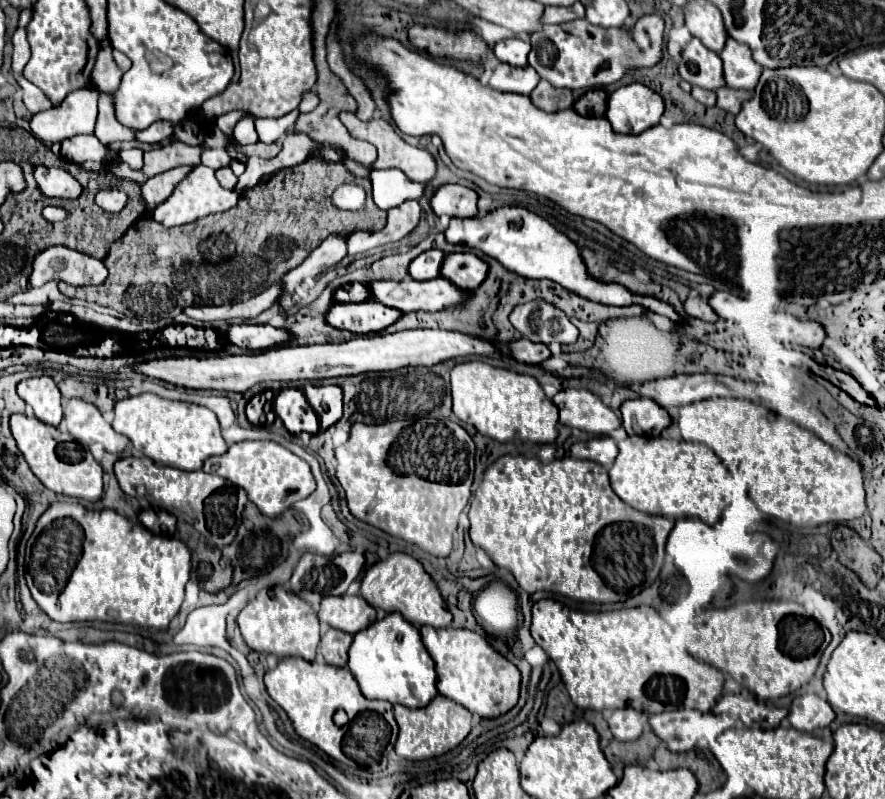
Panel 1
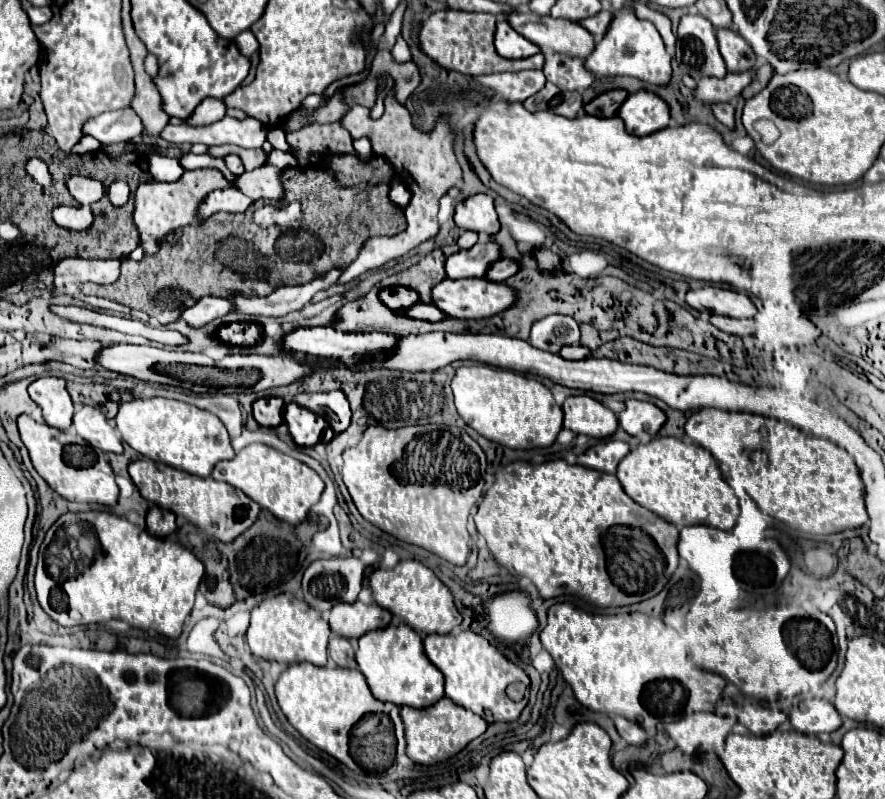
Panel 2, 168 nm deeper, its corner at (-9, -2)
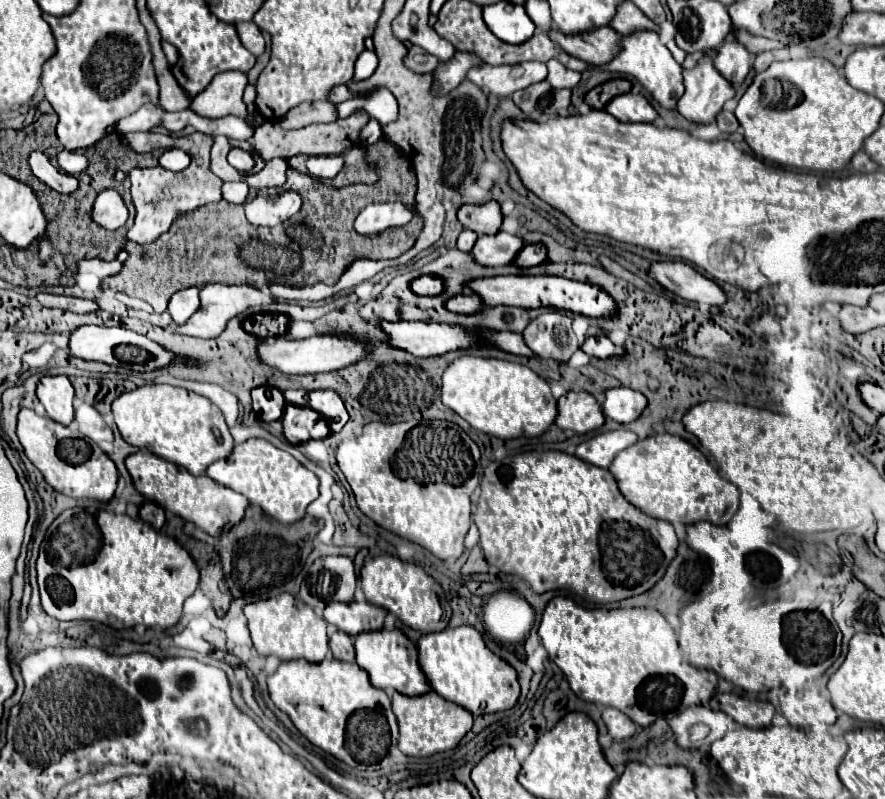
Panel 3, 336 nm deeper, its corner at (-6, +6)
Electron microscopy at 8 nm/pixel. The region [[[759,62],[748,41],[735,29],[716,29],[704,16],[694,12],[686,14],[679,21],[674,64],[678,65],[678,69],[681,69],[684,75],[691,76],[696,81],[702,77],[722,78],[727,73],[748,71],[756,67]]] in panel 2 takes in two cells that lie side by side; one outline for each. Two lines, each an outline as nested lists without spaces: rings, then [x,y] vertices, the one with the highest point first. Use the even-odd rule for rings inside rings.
[[[689,13],[679,21],[674,64],[696,81],[702,77],[725,77],[725,61],[717,45],[716,28],[700,13]]]
[[[716,29],[715,37],[728,73],[748,71],[759,64],[760,61],[748,41],[743,39],[735,29]]]

